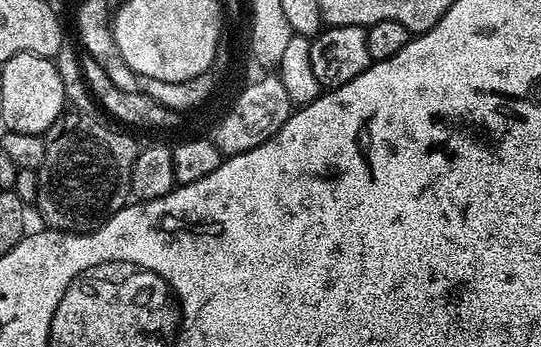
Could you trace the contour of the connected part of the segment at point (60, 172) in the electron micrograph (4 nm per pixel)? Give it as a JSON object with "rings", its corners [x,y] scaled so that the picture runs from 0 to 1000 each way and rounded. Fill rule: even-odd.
{"rings":[[[140,314],[122,317],[79,392],[83,438],[79,476],[67,490],[72,556],[65,605],[83,628],[85,657],[170,666],[240,582],[242,487],[253,461],[257,412],[229,389],[238,386],[229,375],[172,337]]]}

